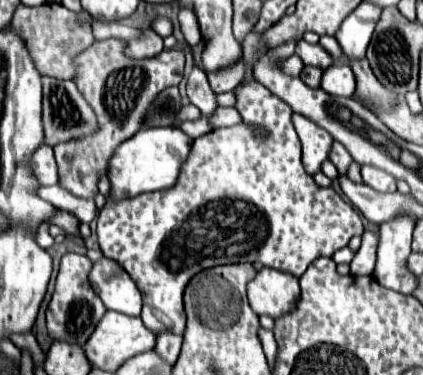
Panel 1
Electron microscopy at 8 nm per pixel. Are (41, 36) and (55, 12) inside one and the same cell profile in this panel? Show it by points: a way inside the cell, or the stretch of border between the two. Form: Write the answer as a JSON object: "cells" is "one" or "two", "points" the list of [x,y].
{"cells":"one","points":[[51,25]]}

